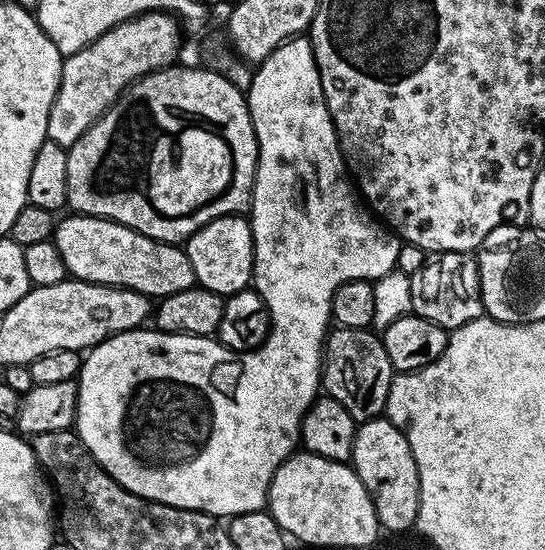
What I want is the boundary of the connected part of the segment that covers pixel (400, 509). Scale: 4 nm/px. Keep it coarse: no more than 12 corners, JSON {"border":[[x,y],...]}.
{"border":[[385,416],[354,431],[350,462],[379,527],[413,531],[420,476]]}

